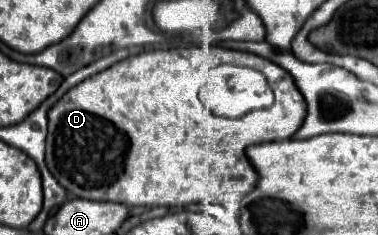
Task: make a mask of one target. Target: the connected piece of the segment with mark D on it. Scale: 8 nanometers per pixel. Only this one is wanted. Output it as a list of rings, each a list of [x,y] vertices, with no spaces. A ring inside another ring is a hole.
[[[214,45],[158,49],[132,55],[114,63],[112,67],[84,79],[72,91],[64,93],[60,101],[48,111],[46,137],[46,165],[56,181],[74,197],[92,201],[114,201],[122,205],[190,205],[190,203],[226,203],[240,201],[252,191],[258,181],[256,171],[246,159],[244,149],[256,143],[290,139],[302,125],[306,115],[306,101],[296,89],[290,73],[272,61],[252,53],[222,49]],[[232,63],[258,69],[266,75],[274,89],[276,101],[268,109],[246,113],[240,119],[224,119],[208,113],[198,99],[196,71],[208,71],[212,65]]]

